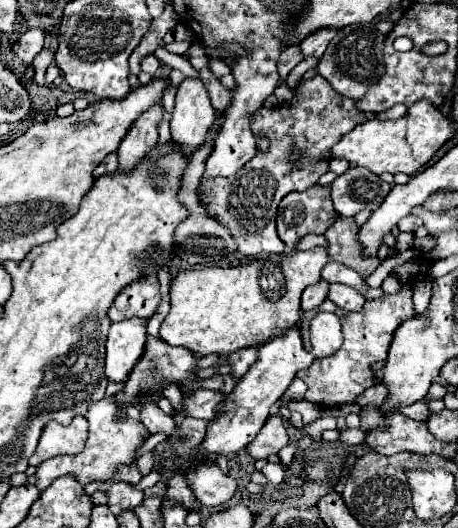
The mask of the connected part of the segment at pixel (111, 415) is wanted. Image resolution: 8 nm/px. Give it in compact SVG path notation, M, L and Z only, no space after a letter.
M102 398L100 402L94 402L84 418L90 422L86 448L76 456L54 456L42 462L36 470L36 486L40 486L40 490L46 490L52 480L64 474L74 474L82 484L90 484L94 480L110 480L118 464L134 464L136 448L140 448L148 438L146 428L140 422L118 416L114 398Z

